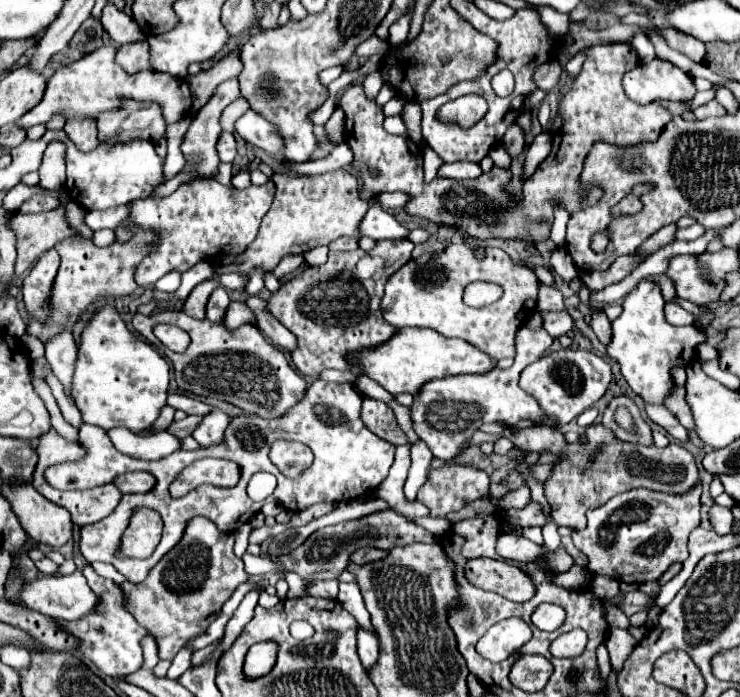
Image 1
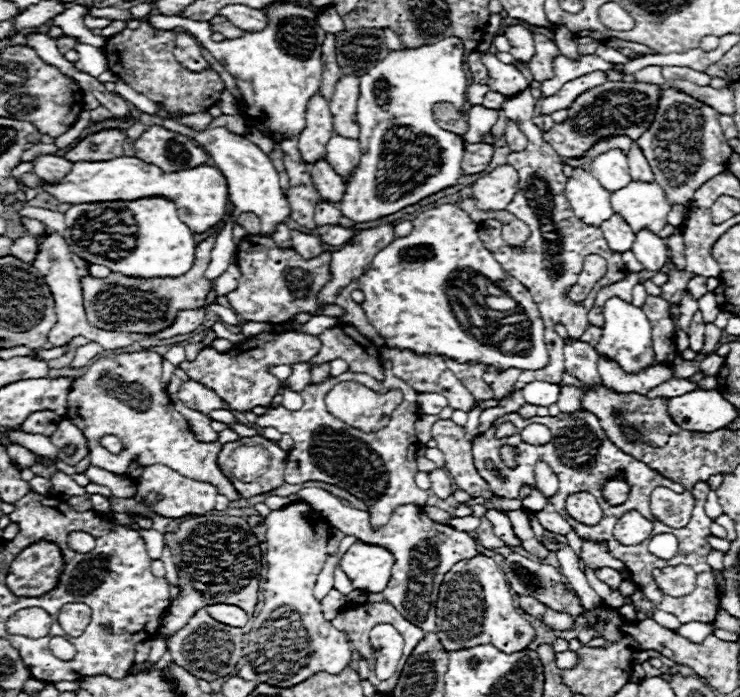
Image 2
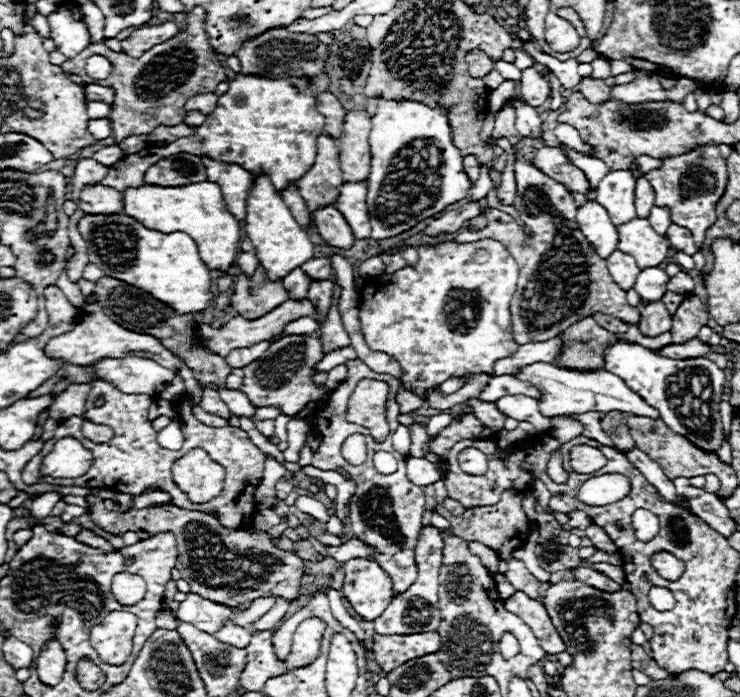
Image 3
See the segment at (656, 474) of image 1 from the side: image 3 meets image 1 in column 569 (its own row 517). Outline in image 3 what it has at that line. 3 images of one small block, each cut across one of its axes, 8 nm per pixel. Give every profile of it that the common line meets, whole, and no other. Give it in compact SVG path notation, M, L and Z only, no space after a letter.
M504 492L504 496L500 498L500 502L492 504L492 506L478 506L478 508L468 508L460 516L452 516L446 508L438 506L436 512L444 518L450 520L450 524L454 526L456 534L460 538L464 538L466 542L472 542L472 540L478 540L478 542L484 542L486 546L490 546L500 558L508 560L510 554L518 548L522 548L522 542L526 542L526 534L530 530L530 524L528 524L528 518L520 506L520 498L522 494L520 492Z

